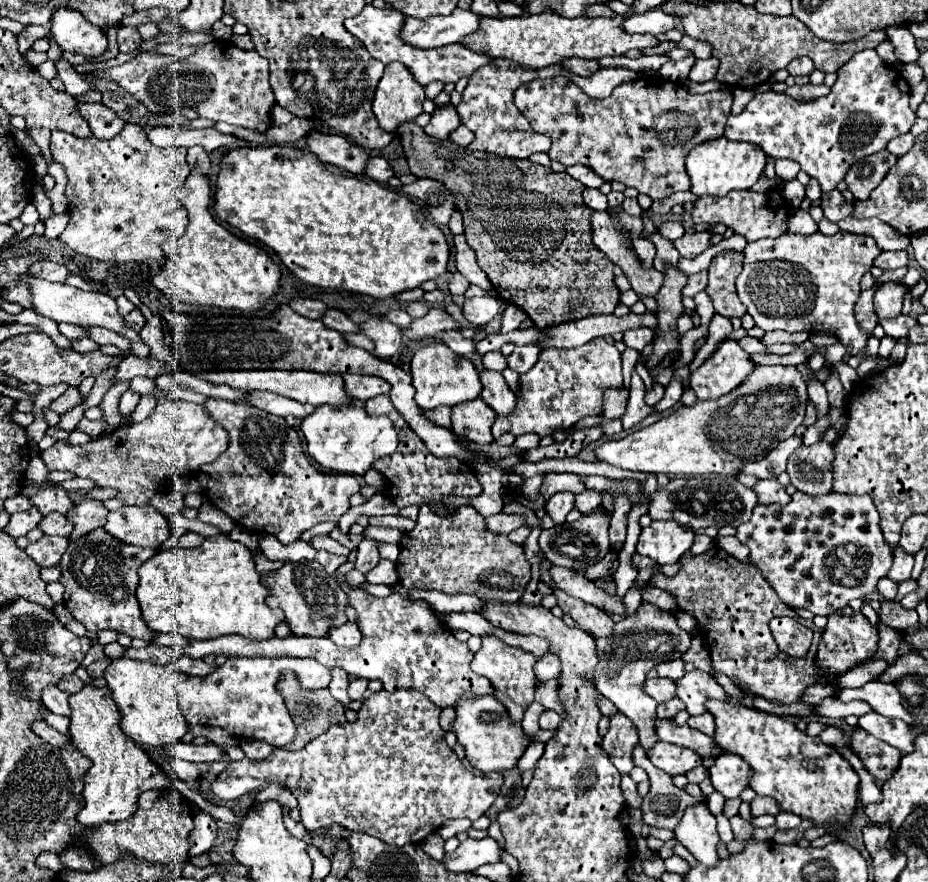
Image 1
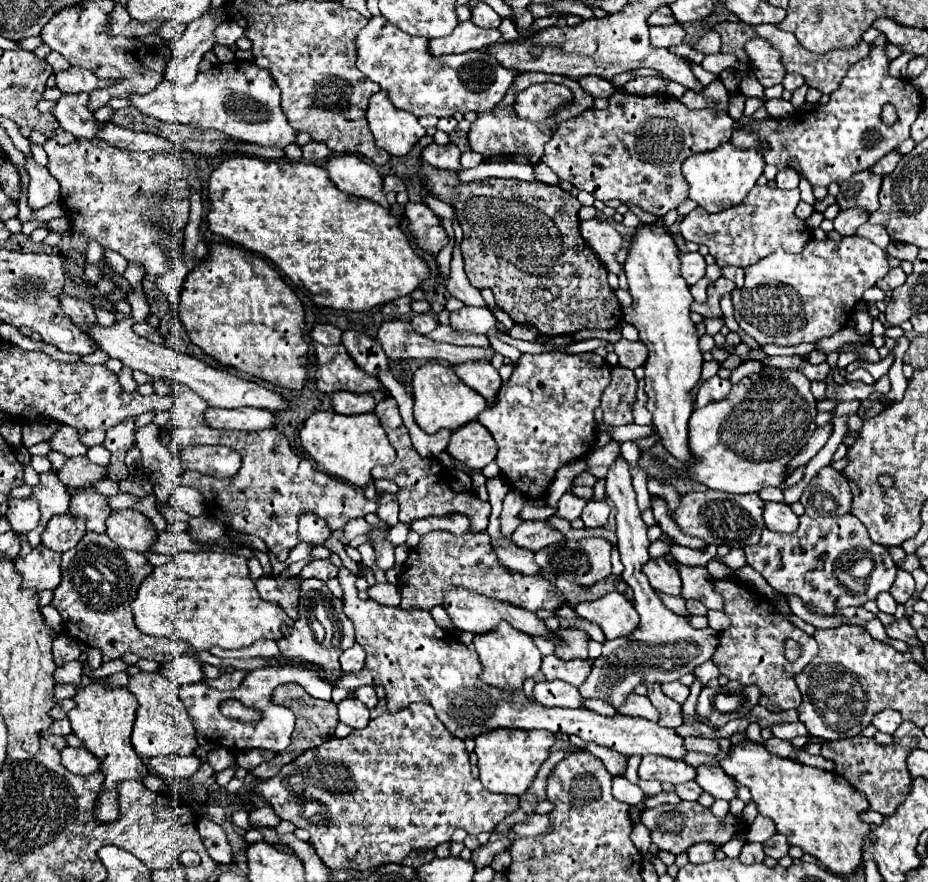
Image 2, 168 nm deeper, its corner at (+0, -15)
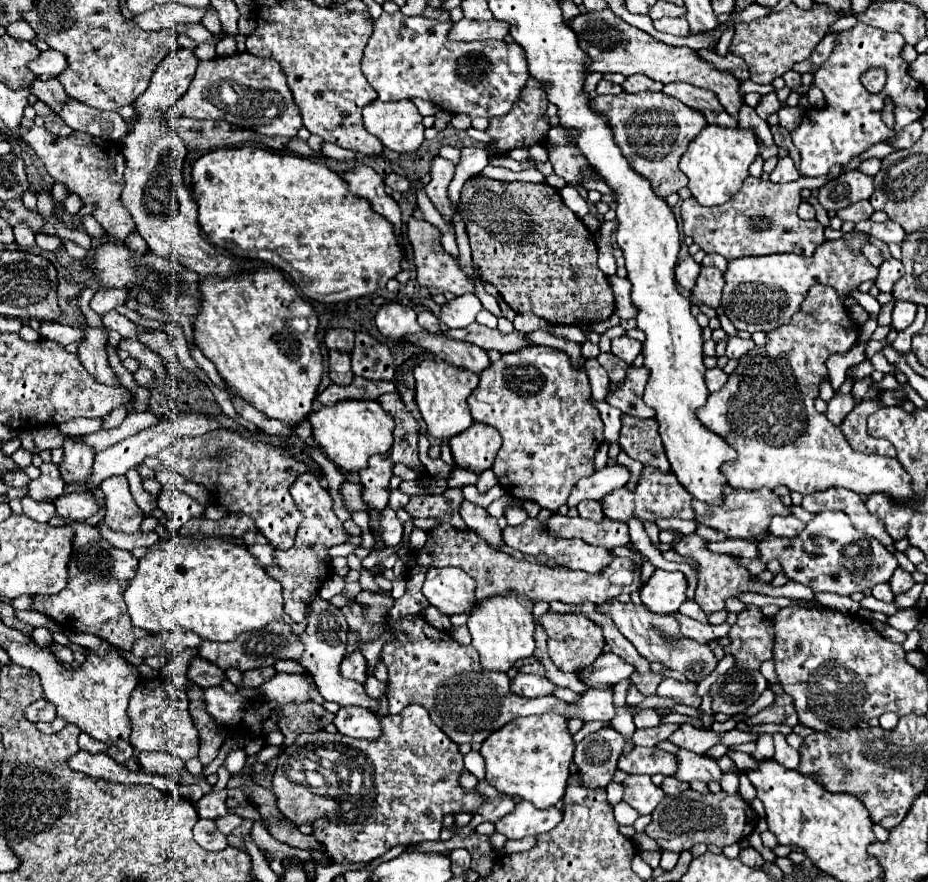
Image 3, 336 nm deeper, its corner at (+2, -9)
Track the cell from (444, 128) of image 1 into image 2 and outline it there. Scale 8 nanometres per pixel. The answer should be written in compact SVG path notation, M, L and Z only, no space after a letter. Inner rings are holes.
M430 144L422 152L422 160L438 170L450 170L450 172L460 170L460 150L454 144L448 146Z

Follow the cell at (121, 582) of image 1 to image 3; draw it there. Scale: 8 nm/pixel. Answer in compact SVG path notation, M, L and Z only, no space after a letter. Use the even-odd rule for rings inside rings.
M74 524L74 542L72 542L72 558L68 566L68 584L62 592L52 596L36 596L32 602L32 610L44 612L52 620L70 626L78 632L88 632L108 640L112 646L122 650L130 650L138 638L146 638L148 632L134 628L130 624L130 616L124 604L124 590L132 574L136 572L138 558L128 552L114 548L108 540L100 536L98 526Z

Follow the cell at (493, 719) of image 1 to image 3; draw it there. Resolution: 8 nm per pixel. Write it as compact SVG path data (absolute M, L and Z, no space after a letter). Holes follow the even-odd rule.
M560 714L526 716L520 722L508 722L482 742L480 750L486 760L486 782L502 794L520 796L534 802L536 808L550 808L562 796L570 776L574 754L572 736L566 730L566 718Z

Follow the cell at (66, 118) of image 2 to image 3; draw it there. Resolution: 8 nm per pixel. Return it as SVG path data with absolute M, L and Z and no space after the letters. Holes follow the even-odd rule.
M38 78L38 80L34 80L32 82L32 94L36 94L38 100L48 104L56 114L60 114L62 106L70 100L64 86L56 78L50 78L50 80L40 80Z

